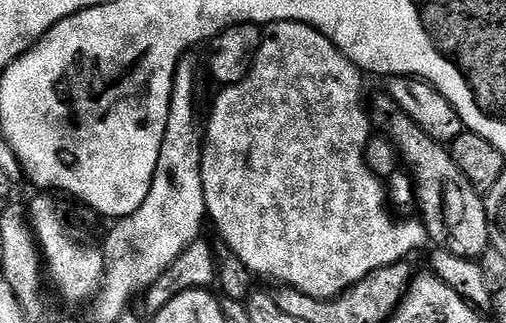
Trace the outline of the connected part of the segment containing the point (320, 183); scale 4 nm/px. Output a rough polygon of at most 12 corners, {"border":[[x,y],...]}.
{"border":[[271,23],[202,189],[254,276],[336,299],[429,243],[367,169],[363,72]]}

